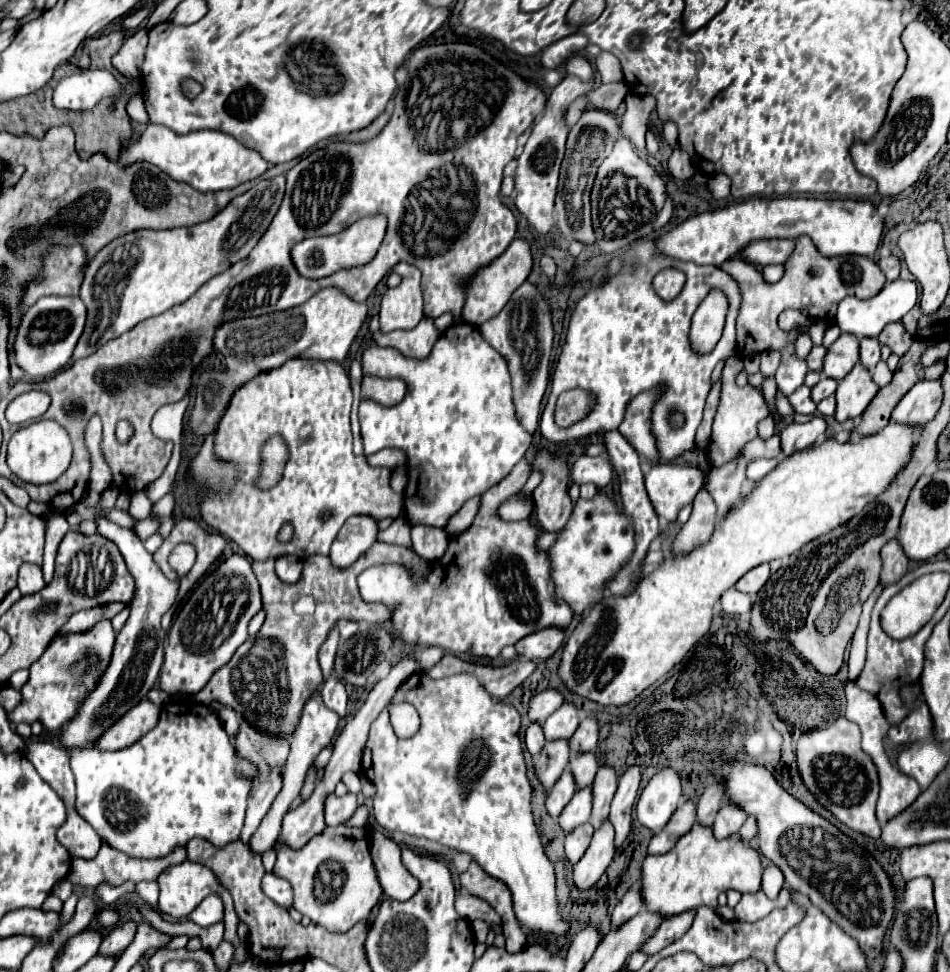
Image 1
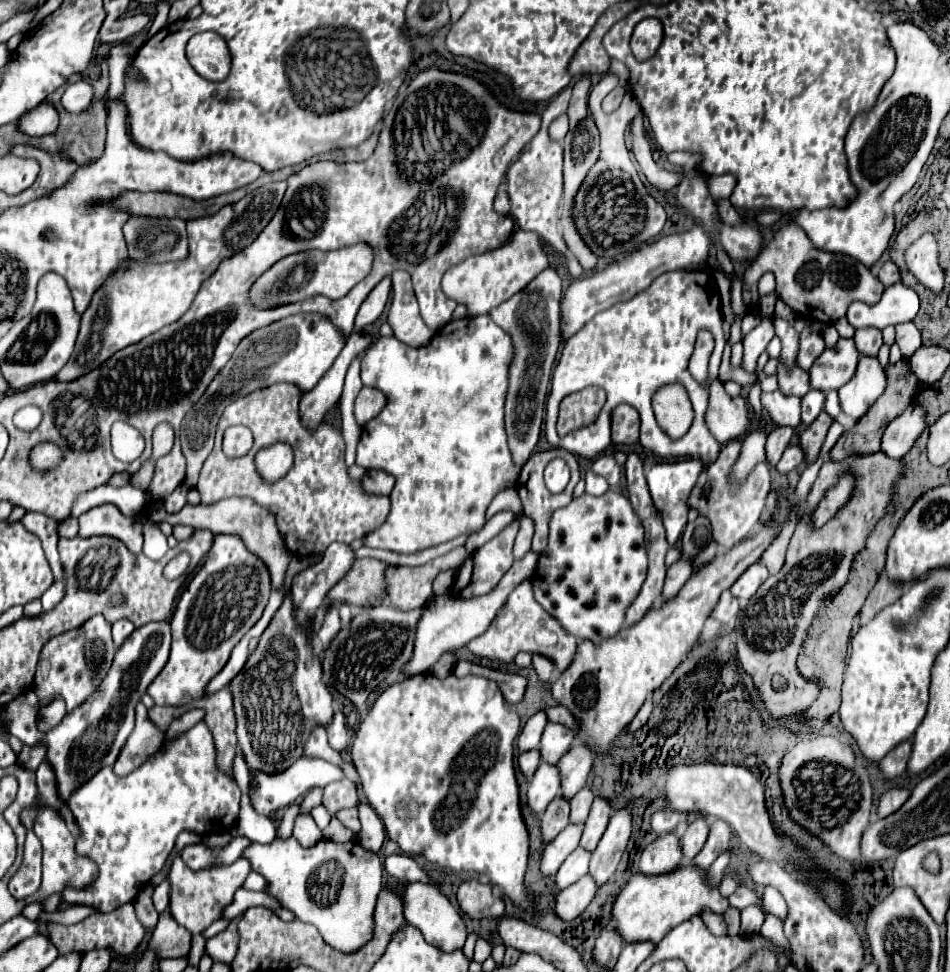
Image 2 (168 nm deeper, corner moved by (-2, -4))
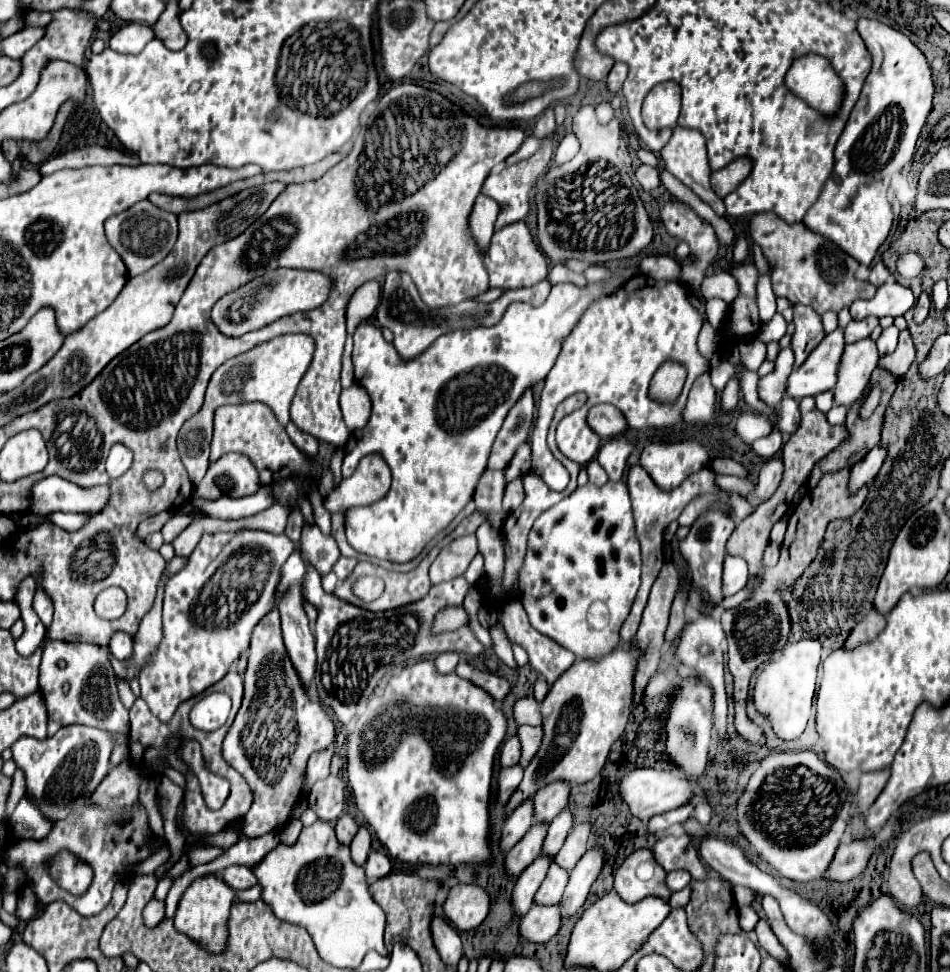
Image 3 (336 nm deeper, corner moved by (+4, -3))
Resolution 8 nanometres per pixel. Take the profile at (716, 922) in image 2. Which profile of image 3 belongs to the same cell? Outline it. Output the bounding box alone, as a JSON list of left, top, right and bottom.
[615,849,673,903]

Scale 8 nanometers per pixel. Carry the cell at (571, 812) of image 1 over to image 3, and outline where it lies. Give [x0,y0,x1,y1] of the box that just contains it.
[511,855,553,915]

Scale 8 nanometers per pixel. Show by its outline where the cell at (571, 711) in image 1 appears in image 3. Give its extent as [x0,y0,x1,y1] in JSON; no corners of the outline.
[517,725,543,765]

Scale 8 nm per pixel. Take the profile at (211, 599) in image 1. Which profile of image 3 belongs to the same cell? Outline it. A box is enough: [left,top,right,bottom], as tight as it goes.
[139,531,295,721]

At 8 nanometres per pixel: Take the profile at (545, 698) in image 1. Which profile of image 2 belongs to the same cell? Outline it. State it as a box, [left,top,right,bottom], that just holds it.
[517,712,547,752]

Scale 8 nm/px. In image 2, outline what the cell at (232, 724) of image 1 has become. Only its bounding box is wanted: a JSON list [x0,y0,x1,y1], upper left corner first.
[231,754,275,844]

